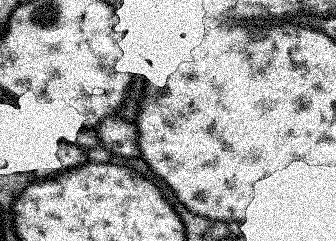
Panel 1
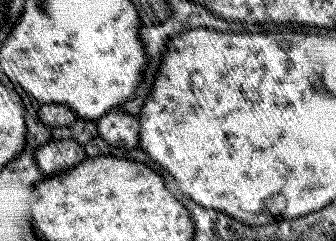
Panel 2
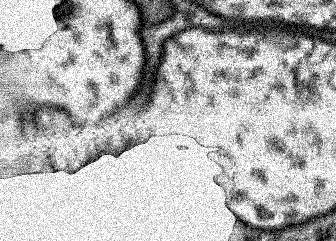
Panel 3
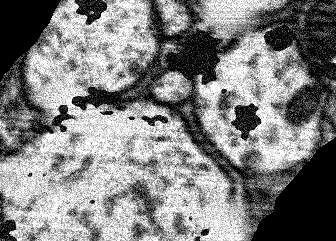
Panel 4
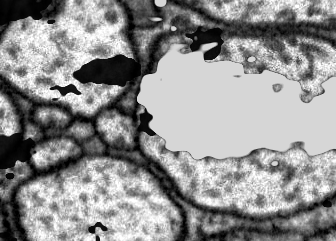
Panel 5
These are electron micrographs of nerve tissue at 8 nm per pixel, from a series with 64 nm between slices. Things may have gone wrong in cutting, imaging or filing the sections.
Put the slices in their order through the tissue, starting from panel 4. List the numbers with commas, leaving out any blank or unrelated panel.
4, 3, 2, 5, 1

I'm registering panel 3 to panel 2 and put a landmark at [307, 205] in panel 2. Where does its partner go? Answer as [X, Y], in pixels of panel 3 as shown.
[316, 204]

